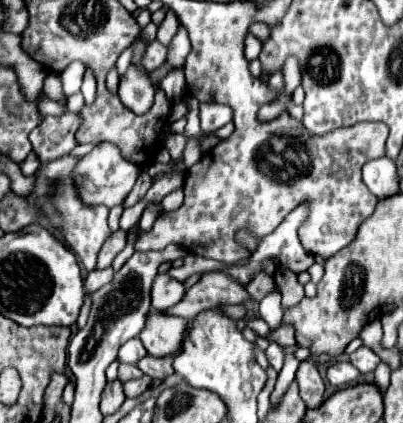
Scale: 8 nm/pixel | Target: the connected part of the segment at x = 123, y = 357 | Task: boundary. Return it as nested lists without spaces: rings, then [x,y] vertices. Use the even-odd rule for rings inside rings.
[[[132,338],[128,340],[122,348],[120,348],[120,354],[118,354],[118,360],[120,362],[130,362],[130,364],[136,364],[136,360],[140,360],[142,356],[146,356],[146,348],[142,346],[140,338]]]

